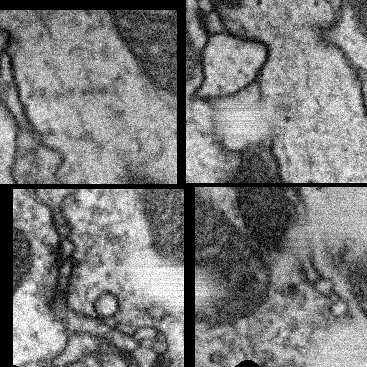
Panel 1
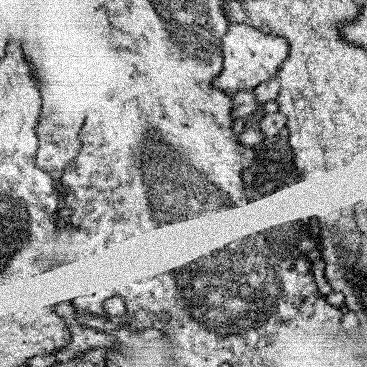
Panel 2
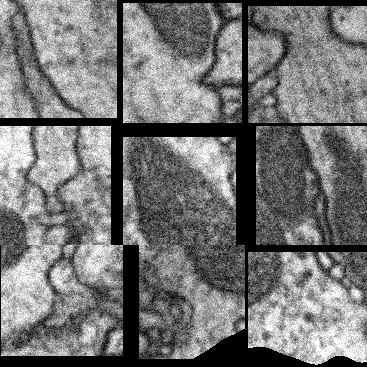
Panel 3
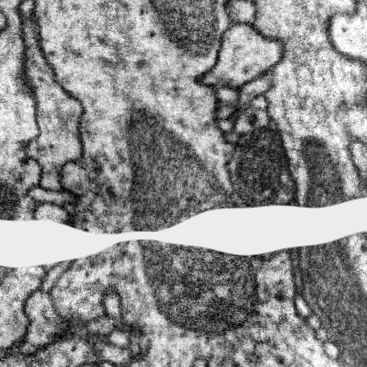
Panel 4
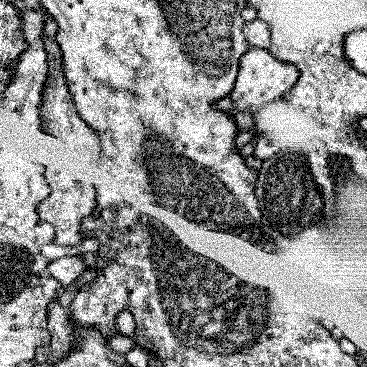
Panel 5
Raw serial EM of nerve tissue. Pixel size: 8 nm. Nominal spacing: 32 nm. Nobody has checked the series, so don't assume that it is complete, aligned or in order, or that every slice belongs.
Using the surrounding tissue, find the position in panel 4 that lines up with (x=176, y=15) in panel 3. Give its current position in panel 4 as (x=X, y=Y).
(x=184, y=15)

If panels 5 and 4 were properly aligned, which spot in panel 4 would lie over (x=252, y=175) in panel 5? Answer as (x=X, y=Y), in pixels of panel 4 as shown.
(x=227, y=149)

